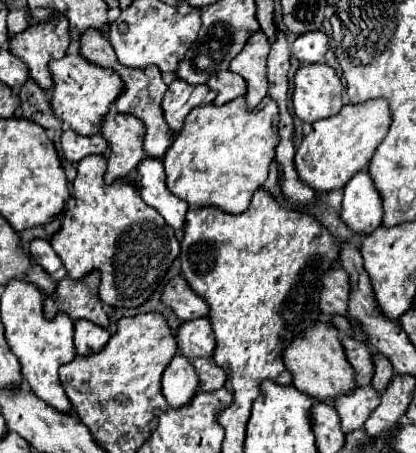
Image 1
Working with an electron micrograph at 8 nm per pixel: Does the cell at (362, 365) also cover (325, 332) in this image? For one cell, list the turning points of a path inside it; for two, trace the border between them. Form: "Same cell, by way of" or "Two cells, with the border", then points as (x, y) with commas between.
Two cells, with the border (341, 334), (341, 342), (347, 360), (349, 361), (349, 364), (353, 367), (354, 370), (354, 385), (356, 387)

